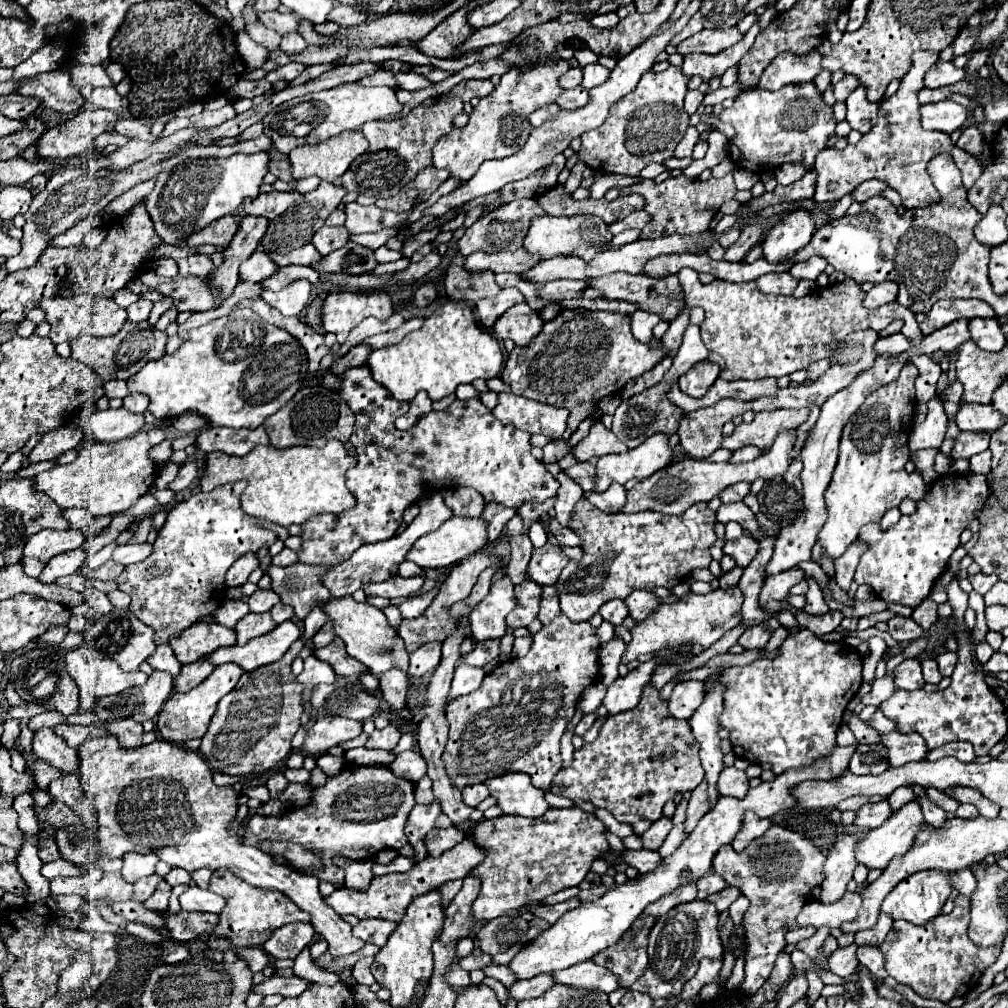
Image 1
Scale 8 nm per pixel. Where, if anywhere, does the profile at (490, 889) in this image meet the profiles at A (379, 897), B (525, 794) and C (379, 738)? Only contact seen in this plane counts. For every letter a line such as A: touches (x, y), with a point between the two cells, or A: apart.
A: touches (481, 849)
B: touches (528, 817)
C: apart

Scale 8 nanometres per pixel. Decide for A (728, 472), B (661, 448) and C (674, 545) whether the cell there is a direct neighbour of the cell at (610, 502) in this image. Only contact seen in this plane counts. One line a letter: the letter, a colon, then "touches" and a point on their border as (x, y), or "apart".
A: touches (624, 501)
B: touches (609, 486)
C: touches (598, 507)

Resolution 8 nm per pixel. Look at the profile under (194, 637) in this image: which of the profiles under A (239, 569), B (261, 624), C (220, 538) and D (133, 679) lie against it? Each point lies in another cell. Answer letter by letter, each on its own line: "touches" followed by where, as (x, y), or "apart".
A: apart
B: touches (235, 635)
C: touches (181, 630)
D: apart

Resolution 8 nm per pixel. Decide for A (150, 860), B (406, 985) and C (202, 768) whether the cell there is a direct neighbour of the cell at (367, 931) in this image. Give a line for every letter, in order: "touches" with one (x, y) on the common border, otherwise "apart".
A: apart
B: touches (389, 935)
C: touches (356, 937)

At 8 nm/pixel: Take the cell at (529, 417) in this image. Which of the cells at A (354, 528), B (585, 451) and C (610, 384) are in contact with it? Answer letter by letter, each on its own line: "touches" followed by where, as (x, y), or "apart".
A: touches (509, 423)
B: apart
C: touches (543, 403)

